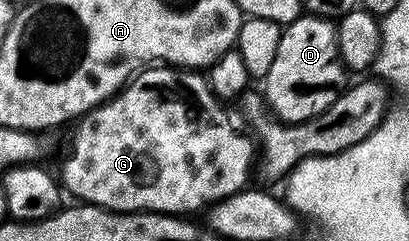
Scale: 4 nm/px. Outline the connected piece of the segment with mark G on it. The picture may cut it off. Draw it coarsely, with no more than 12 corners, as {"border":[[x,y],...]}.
{"border":[[163,65],[78,120],[61,183],[194,216],[254,140],[198,70]]}

